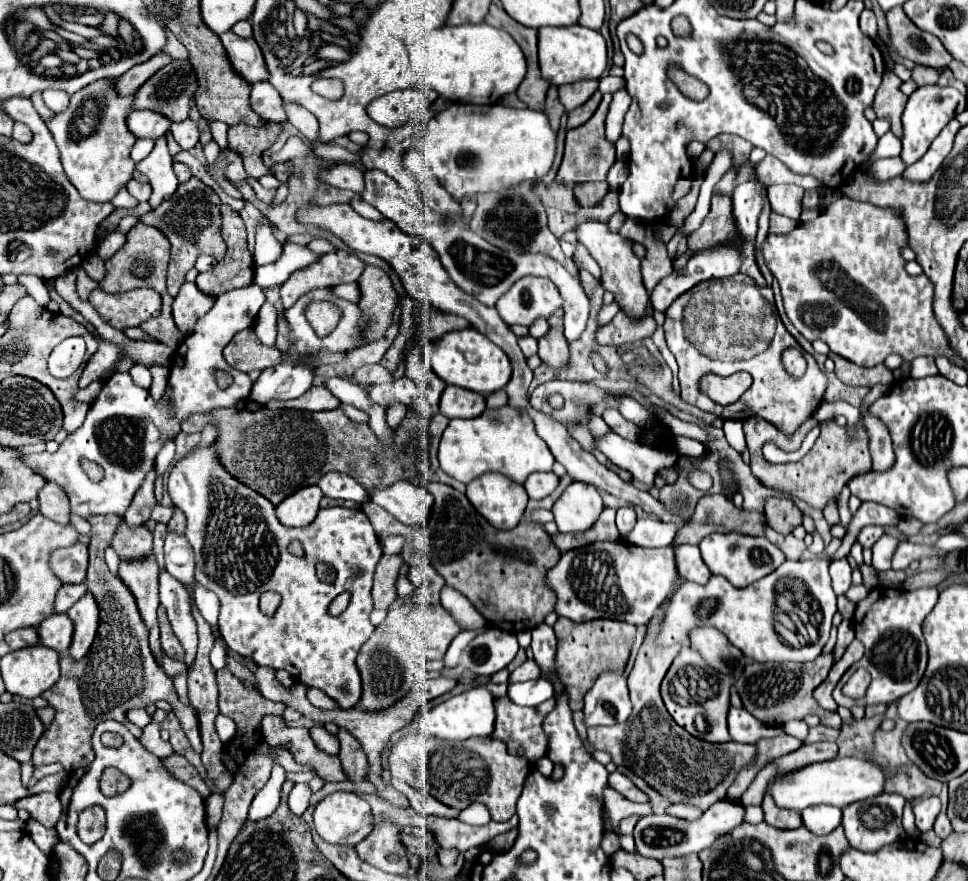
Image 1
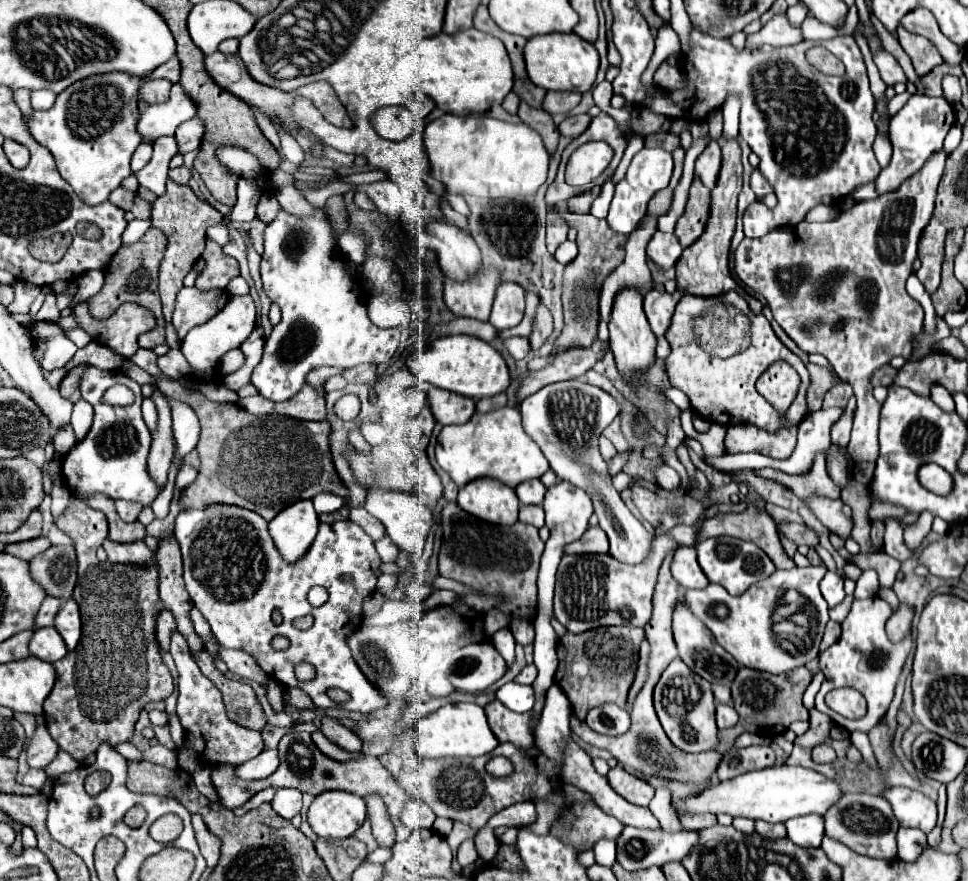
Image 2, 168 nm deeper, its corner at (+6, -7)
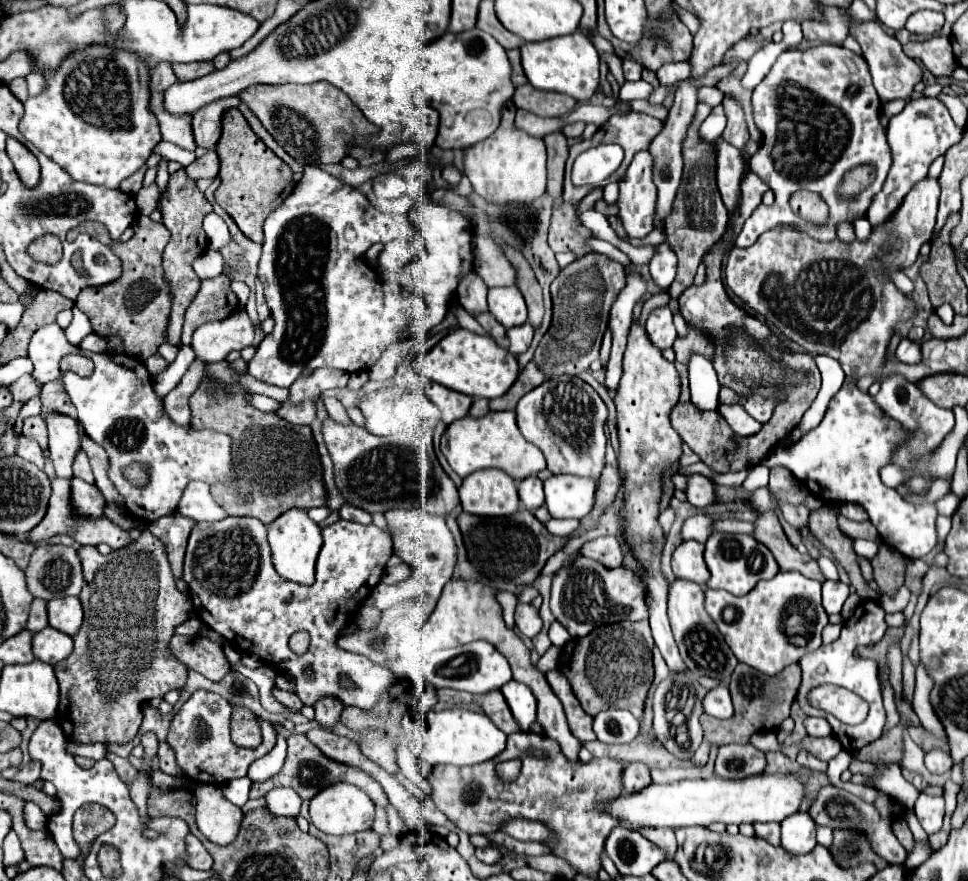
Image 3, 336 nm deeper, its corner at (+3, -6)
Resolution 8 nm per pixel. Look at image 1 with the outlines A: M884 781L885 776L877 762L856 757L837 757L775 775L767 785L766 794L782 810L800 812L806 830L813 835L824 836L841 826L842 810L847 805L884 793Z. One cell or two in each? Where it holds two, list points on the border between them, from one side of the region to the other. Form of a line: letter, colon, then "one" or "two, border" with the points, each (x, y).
A: two, border (842, 809), (834, 805), (821, 803), (812, 804), (799, 811)

